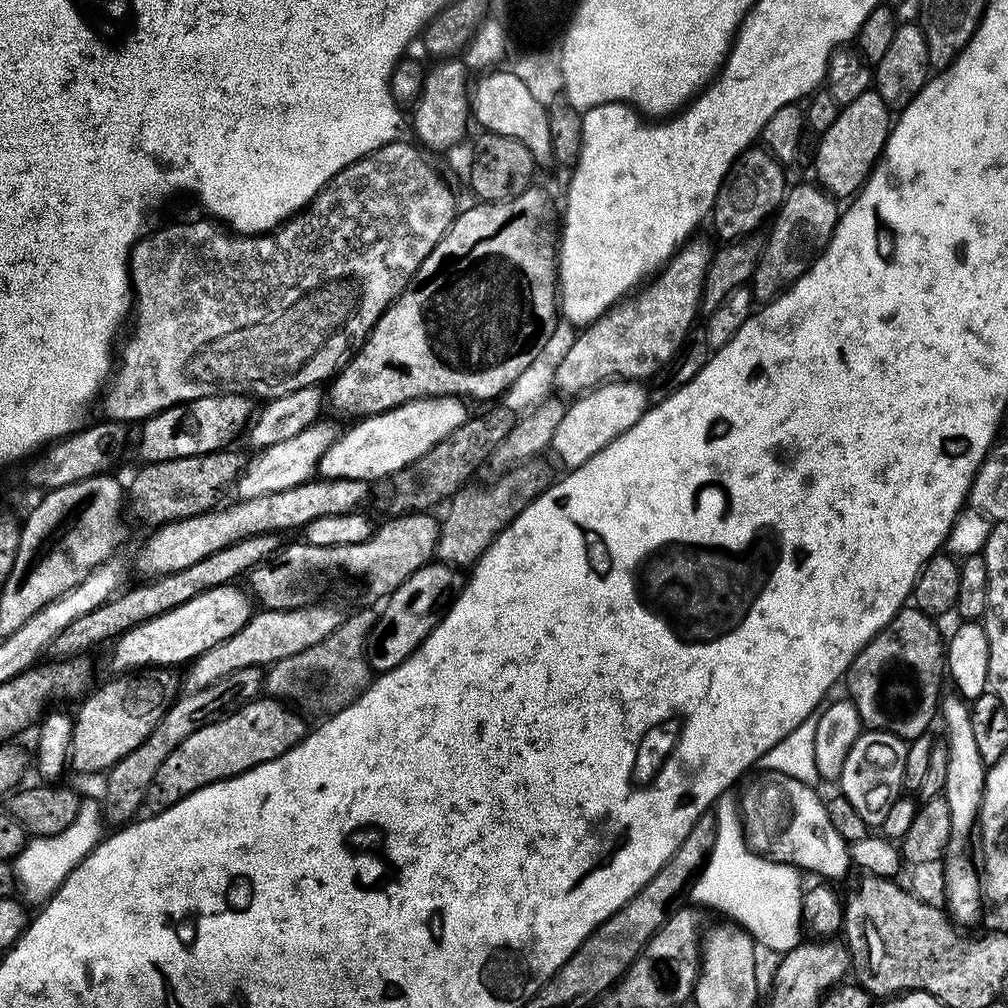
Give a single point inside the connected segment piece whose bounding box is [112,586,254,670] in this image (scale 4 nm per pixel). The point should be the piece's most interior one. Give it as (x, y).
(179, 636)

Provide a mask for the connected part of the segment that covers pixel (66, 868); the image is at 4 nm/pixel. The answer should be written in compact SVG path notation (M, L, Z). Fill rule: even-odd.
M85 799L81 803L76 816L68 822L61 832L53 836L38 836L29 839L24 849L14 861L14 871L24 896L28 900L40 900L44 902L51 897L52 893L64 883L64 879L70 875L78 865L85 860L92 849L100 843L102 831L100 832L100 816L102 820L102 808L99 803Z

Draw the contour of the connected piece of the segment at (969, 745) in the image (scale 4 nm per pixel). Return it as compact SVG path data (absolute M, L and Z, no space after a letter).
M948 704L944 708L944 724L948 727L948 765L944 768L944 780L942 776L942 795L952 817L952 832L956 834L968 832L971 828L973 831L977 827L986 775L986 766L978 754L978 748L974 746L969 709L960 704Z

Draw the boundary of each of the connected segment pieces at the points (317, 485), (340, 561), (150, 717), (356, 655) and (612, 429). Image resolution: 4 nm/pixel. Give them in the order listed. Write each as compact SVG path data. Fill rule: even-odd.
M313 478L307 483L296 485L290 489L284 489L281 492L270 490L261 497L250 498L249 500L241 499L229 508L219 510L209 510L198 516L186 516L183 520L174 520L165 523L158 529L146 542L136 558L136 564L140 573L146 578L155 578L158 576L167 576L170 572L186 570L186 566L194 566L202 558L230 546L247 536L255 536L257 533L275 532L279 533L280 528L299 528L303 529L311 520L317 520L323 516L333 516L350 512L361 507L360 503L368 496L370 489L369 482L362 480L334 480Z
M431 511L408 512L393 515L384 525L377 527L366 542L354 546L314 546L285 543L279 552L264 564L259 564L247 573L247 587L261 600L268 610L301 608L304 604L318 604L336 596L349 596L360 602L383 601L410 574L417 572L423 564L435 557L440 541L441 521Z
M140 670L135 674L124 674L113 684L104 684L92 692L74 712L70 764L80 772L107 770L134 750L158 726L160 717L168 710L174 699L172 684L167 671Z
M372 606L361 608L364 609L353 616L345 615L338 630L334 630L334 634L326 634L322 642L269 667L264 677L263 691L272 698L287 697L287 692L317 692L321 706L327 710L339 710L353 704L368 689L374 676L366 649L376 626L378 612Z
M617 380L601 384L600 387L575 397L565 407L562 422L558 430L554 430L551 451L556 451L556 456L565 464L565 469L582 466L587 460L594 458L598 450L614 442L614 438L630 430L630 426L637 424L649 407L650 401L643 383Z

